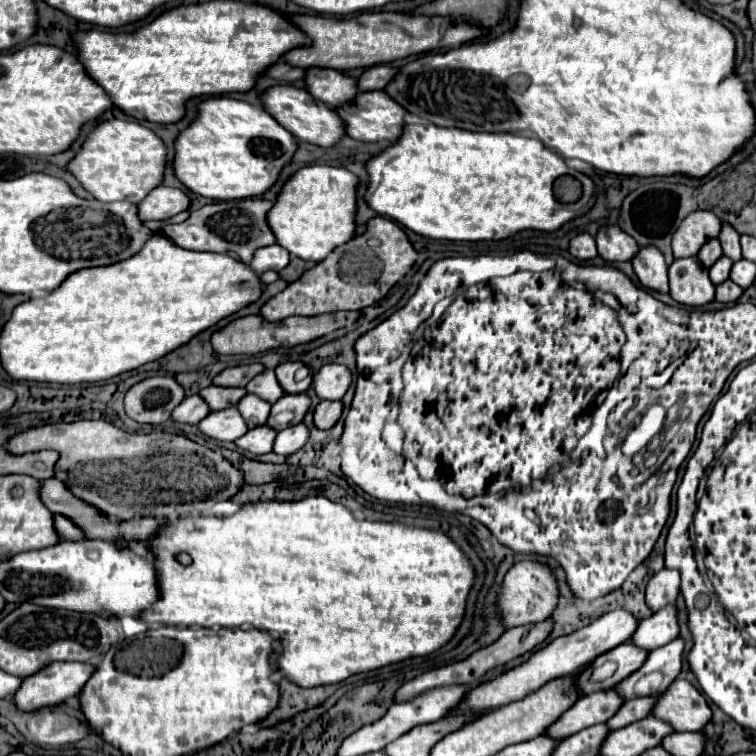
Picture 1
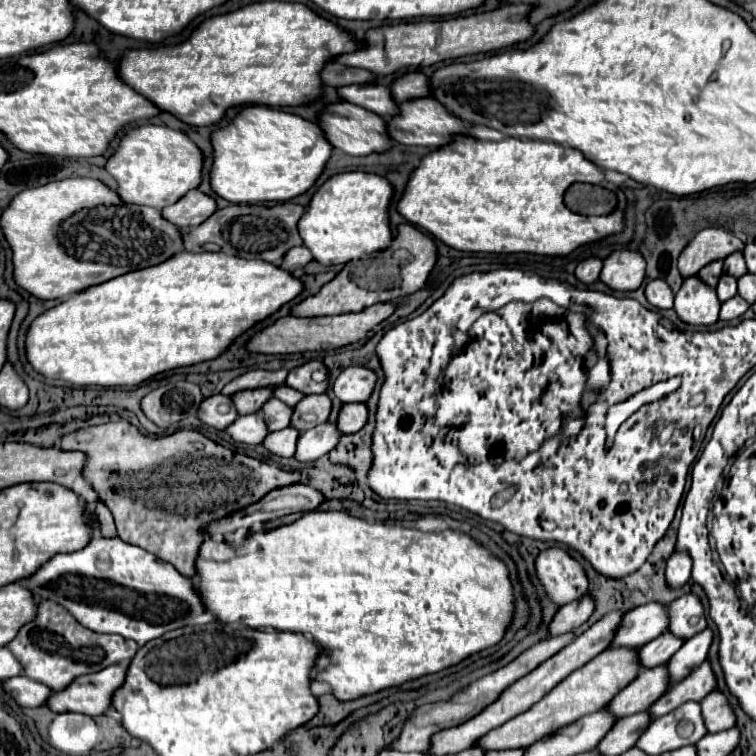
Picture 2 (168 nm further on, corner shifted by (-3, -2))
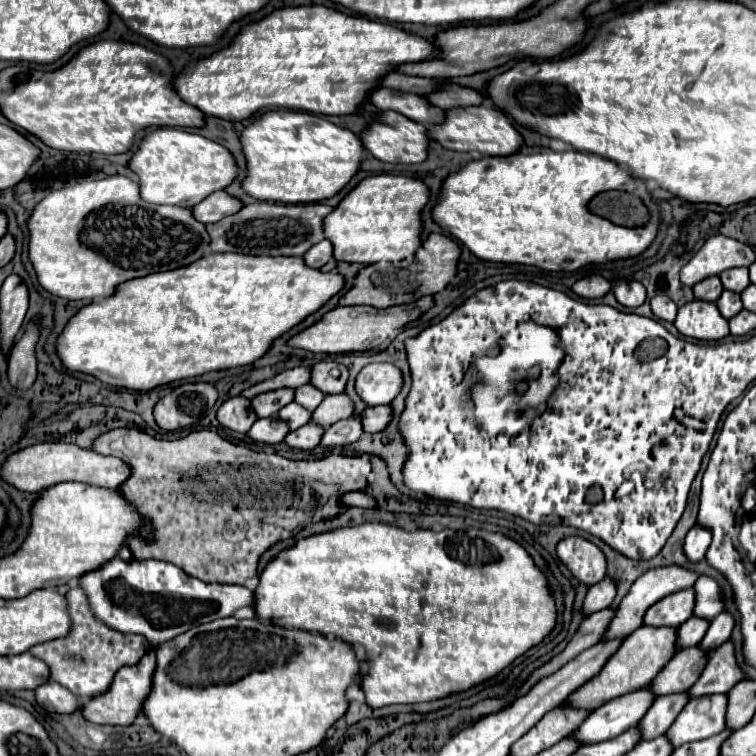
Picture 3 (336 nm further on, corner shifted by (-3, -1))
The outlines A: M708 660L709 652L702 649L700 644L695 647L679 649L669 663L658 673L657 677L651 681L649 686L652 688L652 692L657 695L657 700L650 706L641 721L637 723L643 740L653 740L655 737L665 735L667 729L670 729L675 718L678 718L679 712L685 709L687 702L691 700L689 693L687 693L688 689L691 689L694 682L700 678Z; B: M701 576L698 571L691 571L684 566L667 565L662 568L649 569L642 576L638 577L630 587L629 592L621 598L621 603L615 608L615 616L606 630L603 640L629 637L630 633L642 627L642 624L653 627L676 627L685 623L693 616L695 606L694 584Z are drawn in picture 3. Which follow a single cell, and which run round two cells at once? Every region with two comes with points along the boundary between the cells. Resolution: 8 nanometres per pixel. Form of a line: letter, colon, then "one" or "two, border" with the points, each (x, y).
A: two, border (686, 692), (684, 690), (657, 696)
B: two, border (692, 586), (675, 590), (656, 601), (644, 613), (642, 617), (644, 623)

